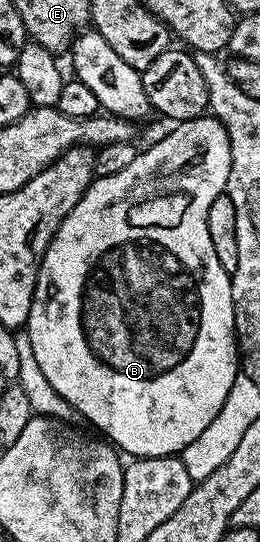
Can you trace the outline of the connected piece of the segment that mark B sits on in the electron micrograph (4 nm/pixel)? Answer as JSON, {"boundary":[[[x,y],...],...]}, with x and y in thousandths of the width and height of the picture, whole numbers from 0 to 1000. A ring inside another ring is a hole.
{"boundary":[[[781,212],[735,223],[688,223],[642,253],[612,256],[596,268],[550,273],[477,315],[446,323],[365,327],[323,352],[308,375],[262,389],[231,411],[200,448],[181,456],[162,483],[146,487],[146,513],[123,544],[115,579],[92,601],[92,616],[115,627],[115,651],[162,686],[162,696],[288,755],[319,762],[381,801],[404,803],[473,838],[504,836],[504,845],[665,843],[696,838],[723,817],[769,810],[785,788],[846,766],[892,707],[923,692],[915,625],[900,618],[900,561],[892,559],[888,506],[846,493],[815,441],[800,435],[800,382],[815,367],[865,356],[877,323],[892,308],[892,271],[877,242],[819,212]]]}

